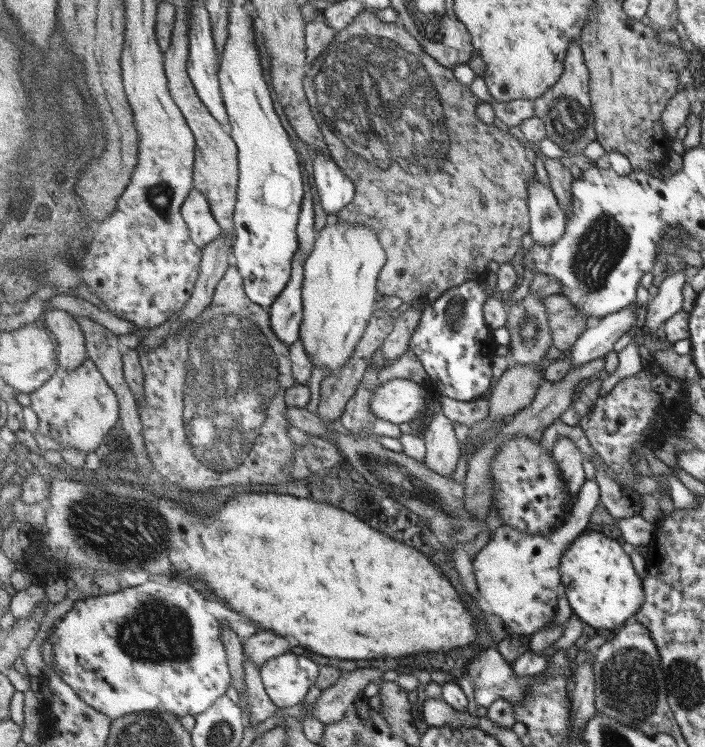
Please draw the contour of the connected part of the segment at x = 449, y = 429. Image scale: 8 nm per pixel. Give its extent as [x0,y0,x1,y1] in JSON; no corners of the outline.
[424,409,462,477]

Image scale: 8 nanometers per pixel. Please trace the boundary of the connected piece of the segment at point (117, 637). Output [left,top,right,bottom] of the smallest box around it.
[54,580,234,720]

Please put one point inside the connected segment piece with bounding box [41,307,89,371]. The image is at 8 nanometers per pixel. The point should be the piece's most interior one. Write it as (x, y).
(69, 336)

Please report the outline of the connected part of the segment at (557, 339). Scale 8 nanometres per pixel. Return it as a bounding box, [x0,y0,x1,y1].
[544,295,592,353]

